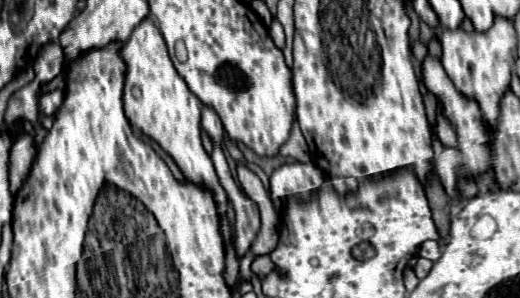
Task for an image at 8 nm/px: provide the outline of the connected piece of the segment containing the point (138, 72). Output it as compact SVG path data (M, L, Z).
M146 17L130 35L130 39L120 49L120 57L124 59L126 71L124 71L124 113L130 125L138 131L142 131L146 137L154 139L156 143L162 143L162 149L176 161L176 165L182 169L184 177L196 185L206 185L214 191L214 199L218 203L218 211L222 217L222 235L228 243L230 227L226 221L226 205L228 197L222 185L218 183L214 165L210 155L204 151L200 141L200 111L202 103L198 97L188 89L186 81L178 75L176 67L172 65L172 59L168 55L164 37L154 23L152 17Z

